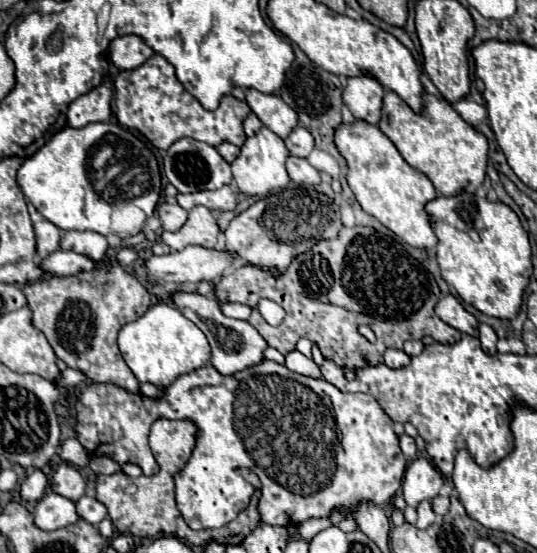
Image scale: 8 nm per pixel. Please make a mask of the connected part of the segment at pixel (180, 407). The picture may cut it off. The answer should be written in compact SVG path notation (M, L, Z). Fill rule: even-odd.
M263 359L263 363L259 363L259 367L249 367L247 371L239 371L239 375L219 375L219 371L215 371L215 367L211 365L205 365L197 371L191 371L187 375L181 375L175 383L171 383L169 387L161 389L161 397L157 399L151 399L151 397L145 397L141 393L129 393L129 391L123 391L123 387L115 387L113 383L89 383L87 387L83 387L77 403L75 403L75 435L79 439L79 443L85 447L85 451L89 453L89 457L111 457L115 463L135 463L143 469L145 475L155 475L159 471L159 465L151 453L151 447L149 447L149 429L151 429L151 423L157 419L157 417L165 417L165 419L193 419L199 427L199 437L197 437L197 447L193 449L193 455L189 459L189 463L173 475L173 481L175 481L175 501L177 501L177 509L181 511L185 523L191 527L191 529L213 529L213 527L223 527L225 523L229 523L231 519L237 517L239 511L247 509L247 503L251 501L251 495L255 493L255 487L243 479L243 475L237 471L237 469L251 469L259 481L261 481L261 497L259 497L259 515L261 515L261 521L267 523L267 525L297 525L301 521L307 521L311 517L329 517L329 513L337 507L341 509L351 509L355 507L357 503L361 501L373 501L377 505L383 505L385 501L389 501L395 491L401 487L401 479L403 479L403 473L405 473L405 467L407 467L407 459L405 455L401 453L399 449L399 439L393 431L393 421L389 419L389 415L379 407L379 403L367 395L367 393L343 393L339 391L335 385L327 383L325 379L311 379L311 377L305 377L305 375L299 375L299 373L293 373L289 371L285 365L279 365L275 361L269 361L269 359Z

